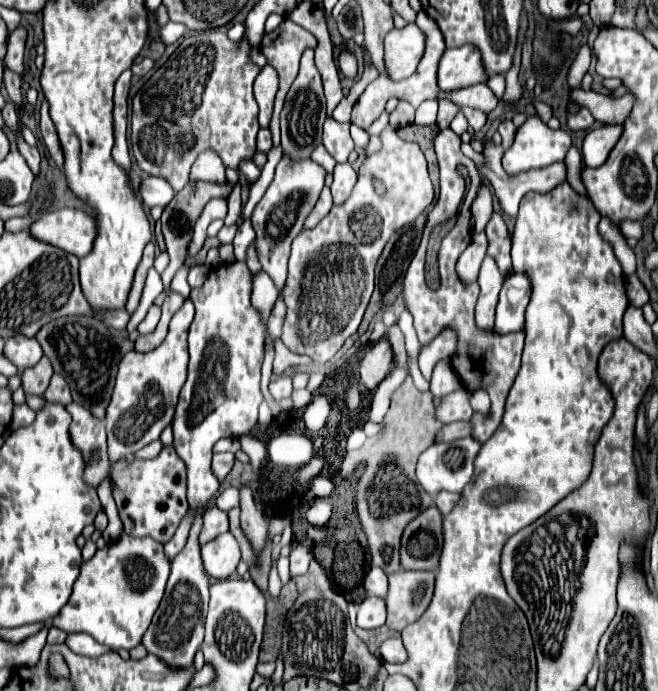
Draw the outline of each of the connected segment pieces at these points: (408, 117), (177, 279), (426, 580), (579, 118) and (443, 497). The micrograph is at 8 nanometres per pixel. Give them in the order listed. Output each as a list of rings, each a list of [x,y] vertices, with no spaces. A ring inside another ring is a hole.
[[[399,101],[397,109],[391,113],[389,123],[391,123],[395,129],[399,129],[399,127],[407,127],[407,125],[413,123],[413,115],[415,115],[415,109],[413,109],[409,103]]]
[[[183,265],[183,267],[175,273],[175,277],[173,277],[173,281],[171,281],[171,289],[177,291],[177,293],[181,293],[183,297],[189,297],[189,291],[191,291],[191,287],[187,285],[187,273],[189,273],[189,267]]]
[[[395,571],[389,573],[389,589],[385,597],[387,627],[403,631],[409,623],[415,623],[433,597],[435,573],[433,571]]]
[[[581,109],[577,115],[569,115],[567,125],[571,131],[579,131],[579,129],[589,129],[595,123],[593,115],[587,109]]]
[[[441,491],[441,493],[435,497],[435,505],[437,505],[437,509],[441,511],[441,515],[447,515],[447,513],[455,507],[457,501],[459,501],[459,495],[449,493],[449,491]]]

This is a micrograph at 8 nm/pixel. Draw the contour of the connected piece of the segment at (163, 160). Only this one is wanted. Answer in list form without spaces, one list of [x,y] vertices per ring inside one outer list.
[[[207,29],[189,33],[175,53],[141,85],[133,97],[133,119],[131,119],[131,153],[141,171],[147,175],[163,177],[171,187],[181,191],[189,181],[189,169],[197,155],[205,149],[219,153],[227,167],[237,169],[243,159],[255,155],[255,139],[260,126],[257,123],[257,103],[251,91],[253,79],[259,67],[249,61],[249,45],[245,39],[229,41],[223,31]]]

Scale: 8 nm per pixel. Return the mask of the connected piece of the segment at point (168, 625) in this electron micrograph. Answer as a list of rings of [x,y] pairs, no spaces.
[[[203,513],[197,515],[185,547],[171,561],[171,577],[167,581],[165,595],[161,599],[159,609],[153,615],[149,631],[141,639],[141,645],[147,649],[147,653],[161,657],[161,661],[169,667],[179,667],[179,669],[193,665],[193,657],[199,645],[203,643],[203,625],[205,625],[205,611],[209,601],[209,581],[201,565],[201,553],[197,543],[201,521],[203,521]]]

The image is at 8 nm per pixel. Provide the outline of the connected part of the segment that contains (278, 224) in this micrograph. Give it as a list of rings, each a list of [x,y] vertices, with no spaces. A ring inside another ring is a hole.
[[[283,155],[275,169],[275,179],[271,181],[263,199],[257,203],[251,215],[251,223],[257,233],[255,249],[259,255],[261,269],[273,279],[273,283],[279,289],[285,285],[287,279],[287,259],[289,259],[291,241],[301,233],[305,217],[311,213],[315,201],[319,199],[323,181],[325,181],[325,169],[313,163],[311,159],[301,159],[301,163],[293,163],[289,155]]]

